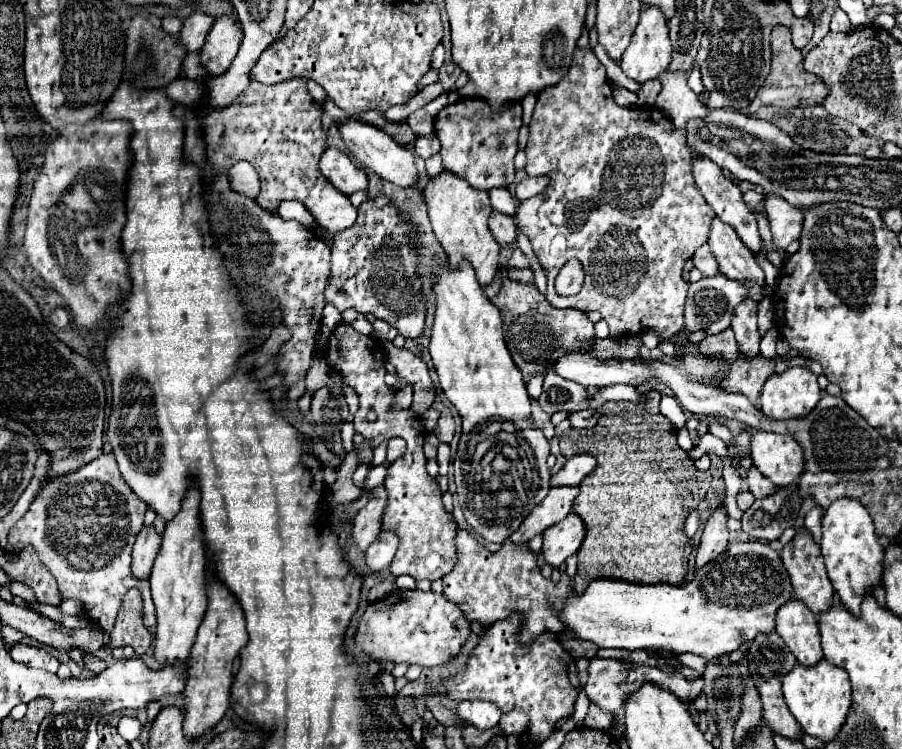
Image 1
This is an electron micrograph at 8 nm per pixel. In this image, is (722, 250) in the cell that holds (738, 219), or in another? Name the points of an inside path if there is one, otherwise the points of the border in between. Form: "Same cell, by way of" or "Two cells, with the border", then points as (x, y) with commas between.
Two cells, with the border (714, 214), (717, 214), (718, 218), (722, 219), (722, 222), (728, 223), (733, 227), (737, 232), (738, 238), (754, 254)

